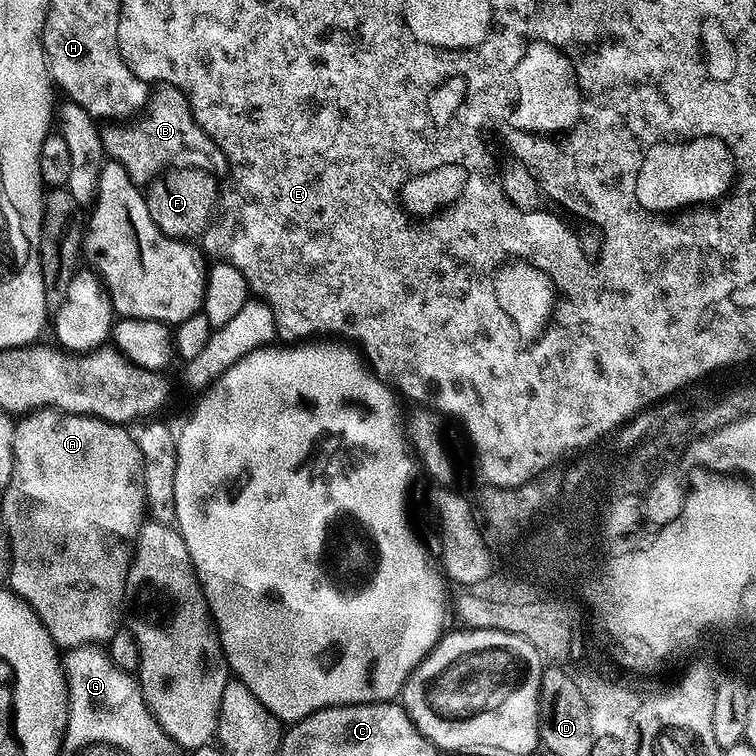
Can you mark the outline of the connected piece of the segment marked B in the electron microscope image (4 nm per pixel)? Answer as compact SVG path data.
M160 84L159 87L149 95L147 104L144 105L138 118L131 122L112 122L103 129L104 150L108 160L116 160L126 170L126 174L138 186L147 185L148 181L159 176L167 168L174 168L172 158L178 158L182 162L188 162L188 168L200 168L204 165L204 156L218 156L219 146L211 140L198 126L194 114L188 105L188 99L178 90L169 84Z

